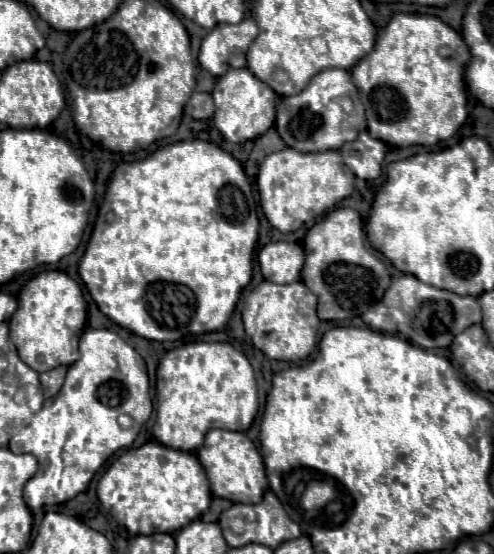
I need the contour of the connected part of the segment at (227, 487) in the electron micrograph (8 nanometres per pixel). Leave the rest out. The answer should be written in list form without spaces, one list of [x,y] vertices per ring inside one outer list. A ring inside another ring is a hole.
[[[210,430],[206,434],[204,446],[198,450],[198,460],[206,470],[206,476],[210,480],[210,490],[214,496],[220,496],[232,502],[242,502],[242,504],[256,504],[262,500],[268,488],[264,460],[244,432]]]

